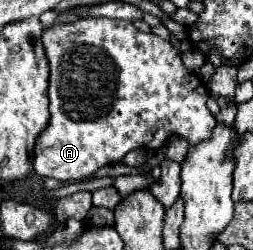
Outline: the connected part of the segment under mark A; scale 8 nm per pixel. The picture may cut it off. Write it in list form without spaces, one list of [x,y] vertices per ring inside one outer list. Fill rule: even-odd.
[[[87,17],[71,25],[45,29],[43,45],[51,67],[47,89],[51,117],[33,149],[33,169],[37,175],[57,181],[79,181],[105,165],[121,163],[129,151],[142,147],[161,149],[169,137],[183,137],[189,147],[211,137],[217,121],[207,109],[209,91],[205,91],[205,83],[195,73],[187,71],[181,53],[167,39],[141,33],[131,21]]]

